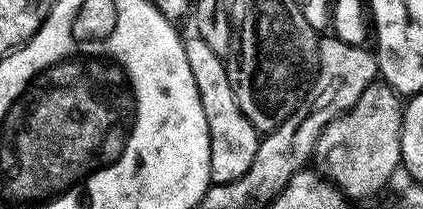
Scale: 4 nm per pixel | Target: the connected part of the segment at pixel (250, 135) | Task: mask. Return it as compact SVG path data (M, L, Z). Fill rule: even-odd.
M195 34L184 39L184 54L191 66L196 89L207 117L209 145L211 146L210 181L213 184L230 184L237 181L251 168L258 153L261 138L253 123L239 110L234 90L230 84L229 71L224 59L219 57L201 38Z

